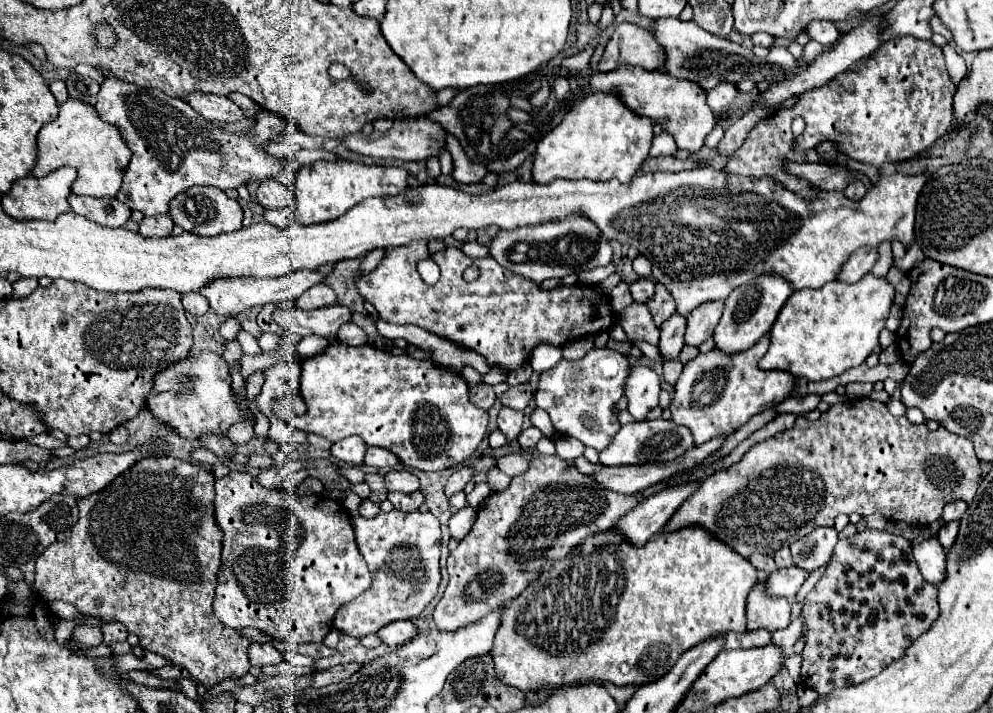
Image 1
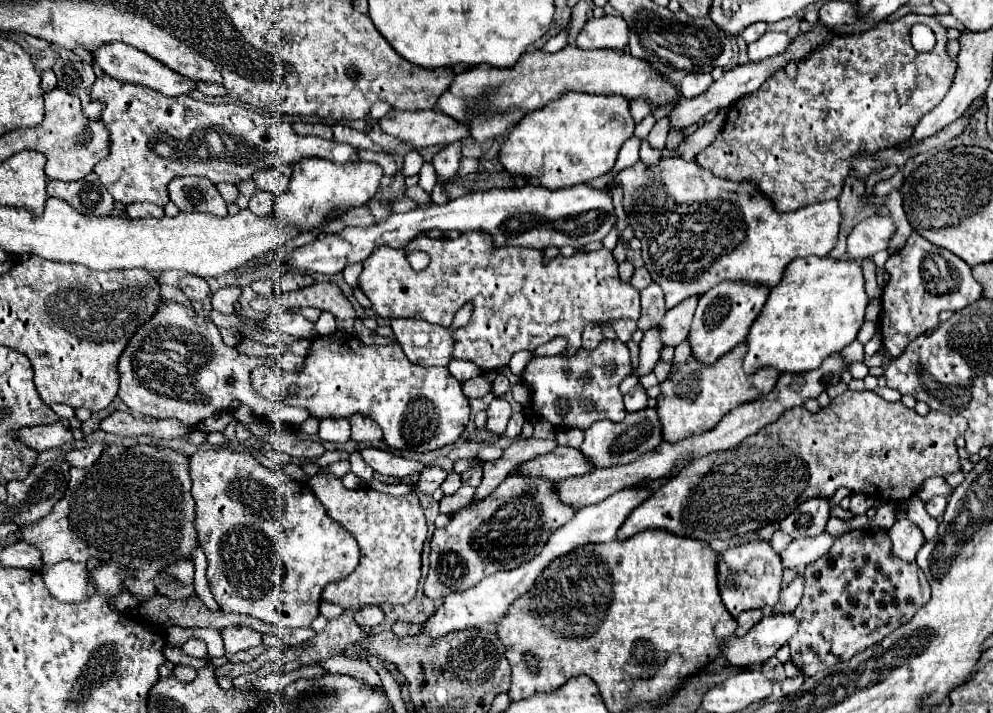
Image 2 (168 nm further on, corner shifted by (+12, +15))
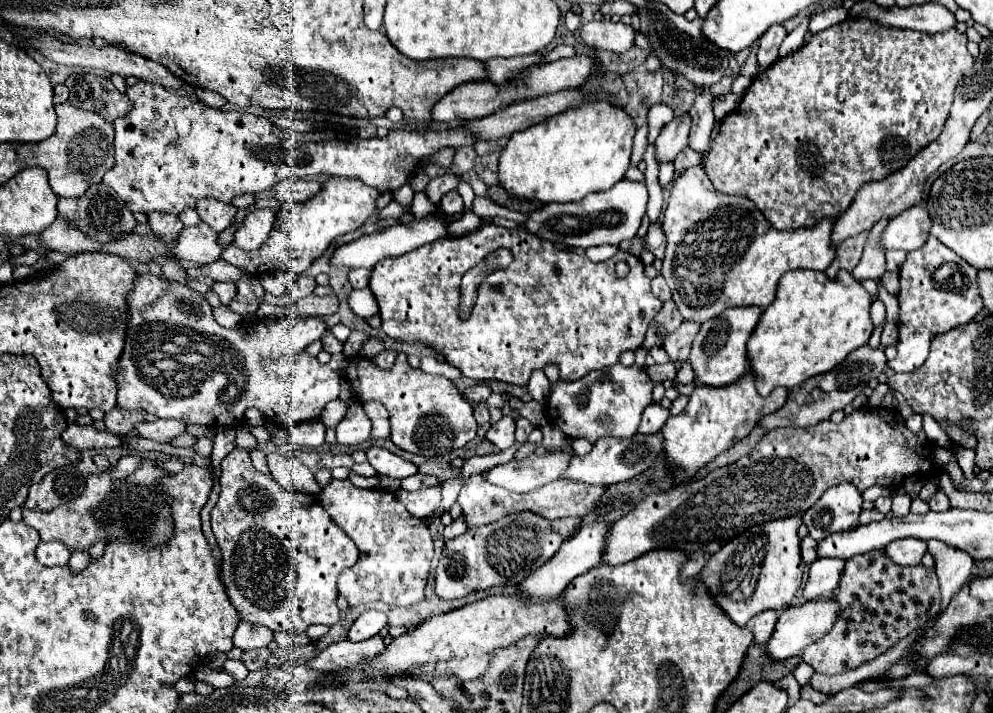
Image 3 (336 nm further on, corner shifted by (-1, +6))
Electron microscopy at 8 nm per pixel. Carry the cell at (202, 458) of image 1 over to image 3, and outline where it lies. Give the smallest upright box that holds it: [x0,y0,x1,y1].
[135,419,185,443]

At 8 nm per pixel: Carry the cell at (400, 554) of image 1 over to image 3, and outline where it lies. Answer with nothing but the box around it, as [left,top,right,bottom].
[319,479,433,607]

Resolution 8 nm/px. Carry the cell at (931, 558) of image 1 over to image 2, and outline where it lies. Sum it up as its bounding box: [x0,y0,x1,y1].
[888,518,926,562]

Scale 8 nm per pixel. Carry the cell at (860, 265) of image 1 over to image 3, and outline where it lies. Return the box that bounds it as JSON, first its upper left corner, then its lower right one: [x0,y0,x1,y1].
[881,205,931,251]

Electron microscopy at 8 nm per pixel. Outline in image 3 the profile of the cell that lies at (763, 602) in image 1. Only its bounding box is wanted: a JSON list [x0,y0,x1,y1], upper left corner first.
[695,517,805,627]

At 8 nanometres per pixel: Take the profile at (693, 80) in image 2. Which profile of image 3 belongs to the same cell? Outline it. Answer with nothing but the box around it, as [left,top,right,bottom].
[689,91,715,157]

